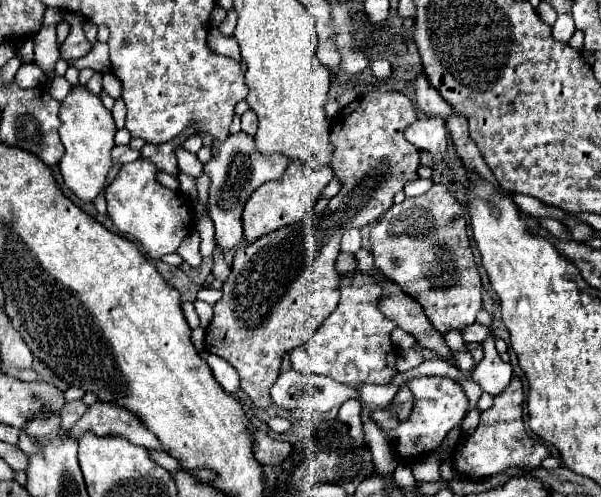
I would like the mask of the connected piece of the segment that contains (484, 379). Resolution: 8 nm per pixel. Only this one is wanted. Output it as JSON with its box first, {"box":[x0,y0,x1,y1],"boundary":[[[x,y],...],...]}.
{"box":[473,330,513,396],"boundary":[[[491,330],[489,336],[485,338],[485,342],[483,342],[485,356],[483,356],[481,364],[477,364],[477,368],[473,370],[473,378],[479,382],[479,386],[487,394],[497,396],[509,386],[509,380],[511,380],[513,372],[511,372],[511,364],[507,364],[499,358],[493,340],[495,340],[495,334]]]}

